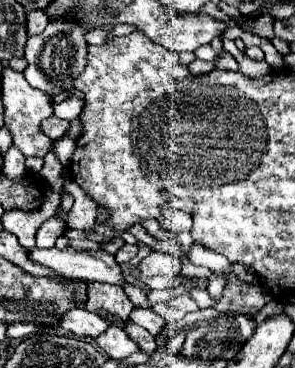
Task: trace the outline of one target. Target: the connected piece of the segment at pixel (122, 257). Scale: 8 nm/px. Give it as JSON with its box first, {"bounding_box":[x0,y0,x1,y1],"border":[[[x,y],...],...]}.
{"bounding_box":[116,245,138,265],"border":[[[124,245],[118,253],[116,253],[116,261],[122,265],[122,263],[128,263],[130,259],[134,259],[134,255],[138,253],[138,245]]]}

